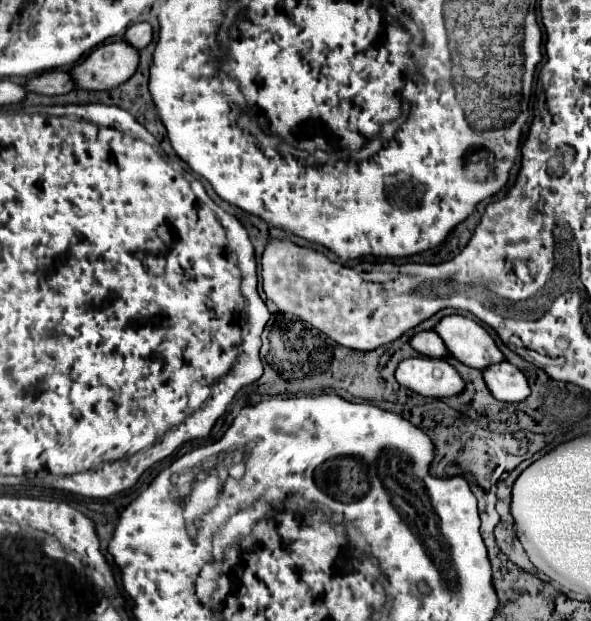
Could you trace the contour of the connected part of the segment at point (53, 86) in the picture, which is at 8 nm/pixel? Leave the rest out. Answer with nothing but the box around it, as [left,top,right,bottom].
[26,71,76,95]

